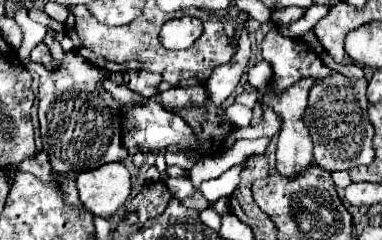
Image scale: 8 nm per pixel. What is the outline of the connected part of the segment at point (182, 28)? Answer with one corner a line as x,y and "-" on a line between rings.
182,16
178,20
170,20
162,26
159,39
168,50
182,50
194,44
194,40
202,34
202,22
198,18

